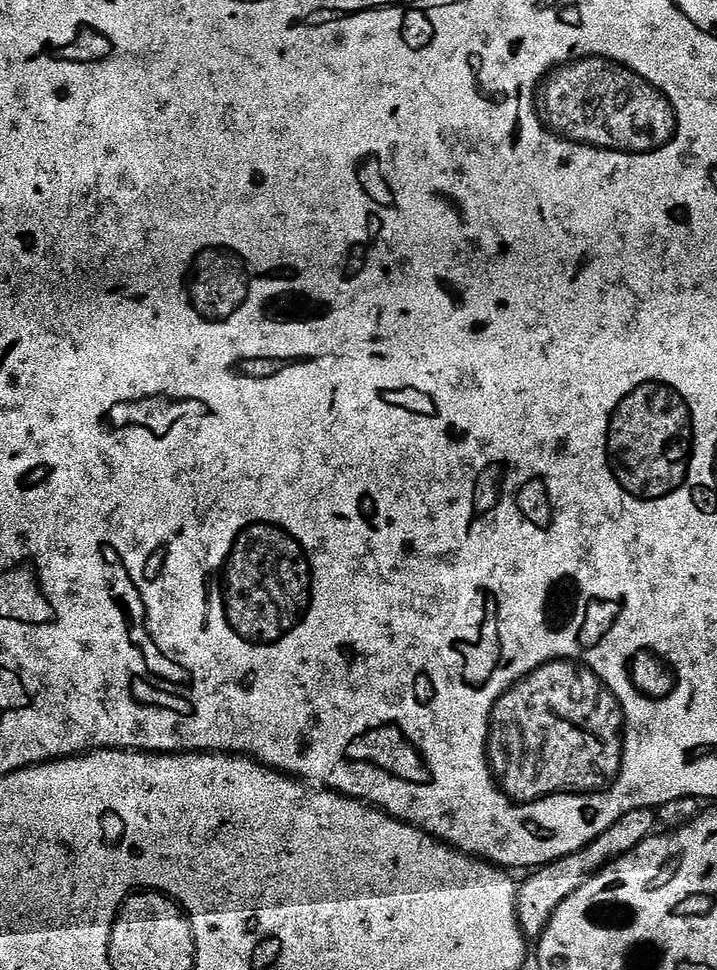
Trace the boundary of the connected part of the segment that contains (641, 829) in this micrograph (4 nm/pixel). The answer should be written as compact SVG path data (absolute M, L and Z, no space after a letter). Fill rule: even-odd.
M652 808L632 811L620 818L614 826L610 826L606 834L602 834L587 848L578 850L566 858L558 858L554 862L544 864L531 874L525 875L528 877L525 878L524 884L522 880L516 893L516 913L520 919L520 929L524 931L525 937L532 942L539 941L540 936L547 930L556 907L579 884L583 884L588 877L600 871L604 865L611 864L618 857L636 849L646 838L655 835L658 824L656 816L658 816L657 811Z

